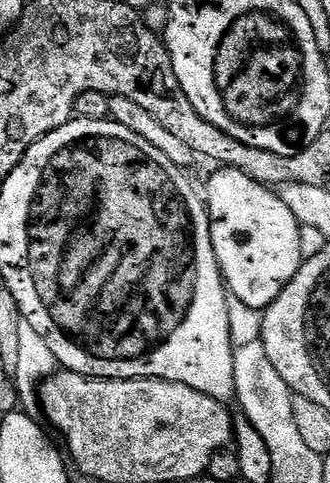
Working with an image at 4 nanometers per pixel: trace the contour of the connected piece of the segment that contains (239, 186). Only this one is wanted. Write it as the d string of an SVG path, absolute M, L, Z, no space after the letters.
M219 167L214 170L216 173L207 181L207 205L205 201L205 212L211 223L211 242L213 243L213 251L215 258L219 260L219 267L223 271L223 280L229 290L230 296L236 301L243 304L244 310L259 309L258 311L266 311L272 303L277 299L277 295L281 295L283 288L293 279L293 275L297 275L300 265L303 264L305 258L303 252L299 249L299 221L294 217L289 207L279 198L278 192L272 191L268 186L257 183L253 179L249 179L249 175L245 175L236 169L228 169Z

